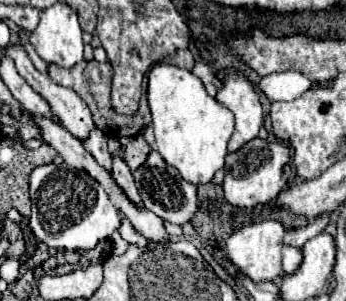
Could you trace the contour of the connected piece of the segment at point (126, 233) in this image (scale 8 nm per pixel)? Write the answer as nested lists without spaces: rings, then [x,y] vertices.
[[[125,216],[121,218],[119,234],[123,236],[123,240],[127,240],[127,242],[131,242],[131,244],[137,244],[139,248],[145,248],[145,246],[147,246],[147,238],[143,238],[143,234],[139,234],[139,232],[131,226],[131,222],[129,222]]]

